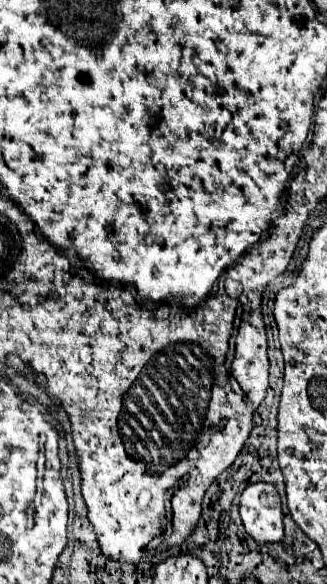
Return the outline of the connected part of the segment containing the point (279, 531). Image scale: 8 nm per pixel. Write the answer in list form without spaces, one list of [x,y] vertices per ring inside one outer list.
[[[256,482],[246,486],[238,510],[246,532],[258,544],[276,544],[284,538],[280,496],[272,484]]]

